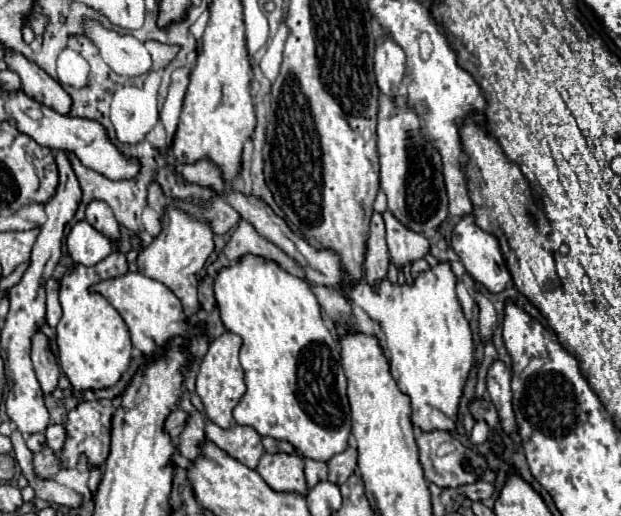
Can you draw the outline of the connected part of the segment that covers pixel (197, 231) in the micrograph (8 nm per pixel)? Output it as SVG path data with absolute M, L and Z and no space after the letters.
M168 208L162 218L162 232L152 240L152 244L140 250L138 260L136 260L140 274L148 274L150 278L164 282L180 298L184 314L188 318L192 318L194 314L204 318L206 314L198 302L198 276L196 274L204 268L206 260L214 252L212 238L214 234L208 224L192 220L188 214L176 208Z

